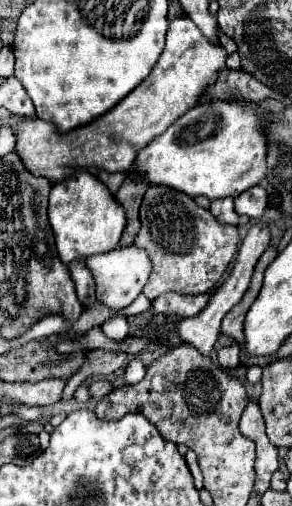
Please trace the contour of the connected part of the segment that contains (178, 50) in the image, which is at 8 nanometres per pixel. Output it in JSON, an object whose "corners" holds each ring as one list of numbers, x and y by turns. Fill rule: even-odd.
{"corners":[[176,16,170,20,164,52,150,72,150,76,136,86,122,102,96,120,78,126,66,134,58,134,58,128,40,118,22,118,16,126,16,152,28,170,44,174,52,182,64,180,72,168,104,168,106,172,128,172,138,152,152,142,154,136,166,132,182,114,194,108,206,88,212,86,220,70,226,66,228,52,220,44,210,44,188,16]]}

